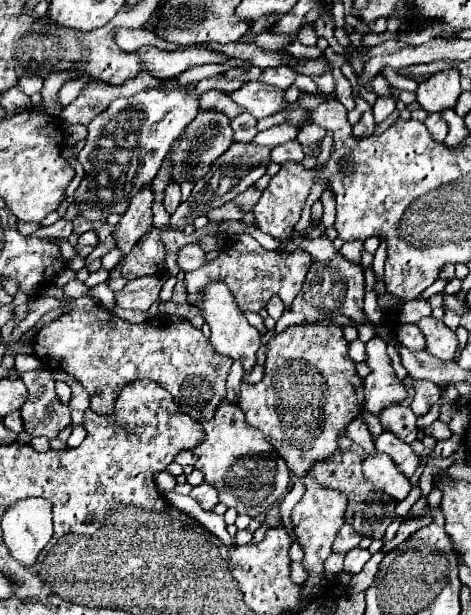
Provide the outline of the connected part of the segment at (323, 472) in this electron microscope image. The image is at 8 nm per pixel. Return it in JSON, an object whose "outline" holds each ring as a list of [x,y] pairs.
{"outline":[[[347,450],[347,452],[335,452],[329,460],[321,460],[321,462],[315,462],[313,468],[307,472],[309,478],[313,478],[315,482],[319,482],[321,486],[325,488],[331,488],[331,490],[337,490],[337,492],[343,492],[347,496],[347,510],[345,510],[345,522],[351,524],[361,536],[367,536],[367,538],[383,538],[387,526],[397,518],[395,514],[395,506],[397,506],[397,500],[389,494],[377,494],[377,490],[371,486],[371,482],[367,482],[363,478],[363,472],[361,472],[361,456],[353,450]]]}

